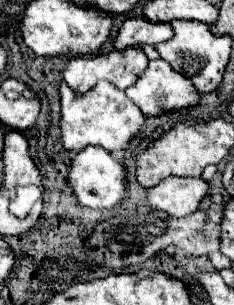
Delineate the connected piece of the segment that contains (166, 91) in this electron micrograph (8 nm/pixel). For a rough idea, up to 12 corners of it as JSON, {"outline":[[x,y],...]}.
{"outline":[[151,60],[125,94],[147,114],[199,104],[201,94],[165,60]]}

